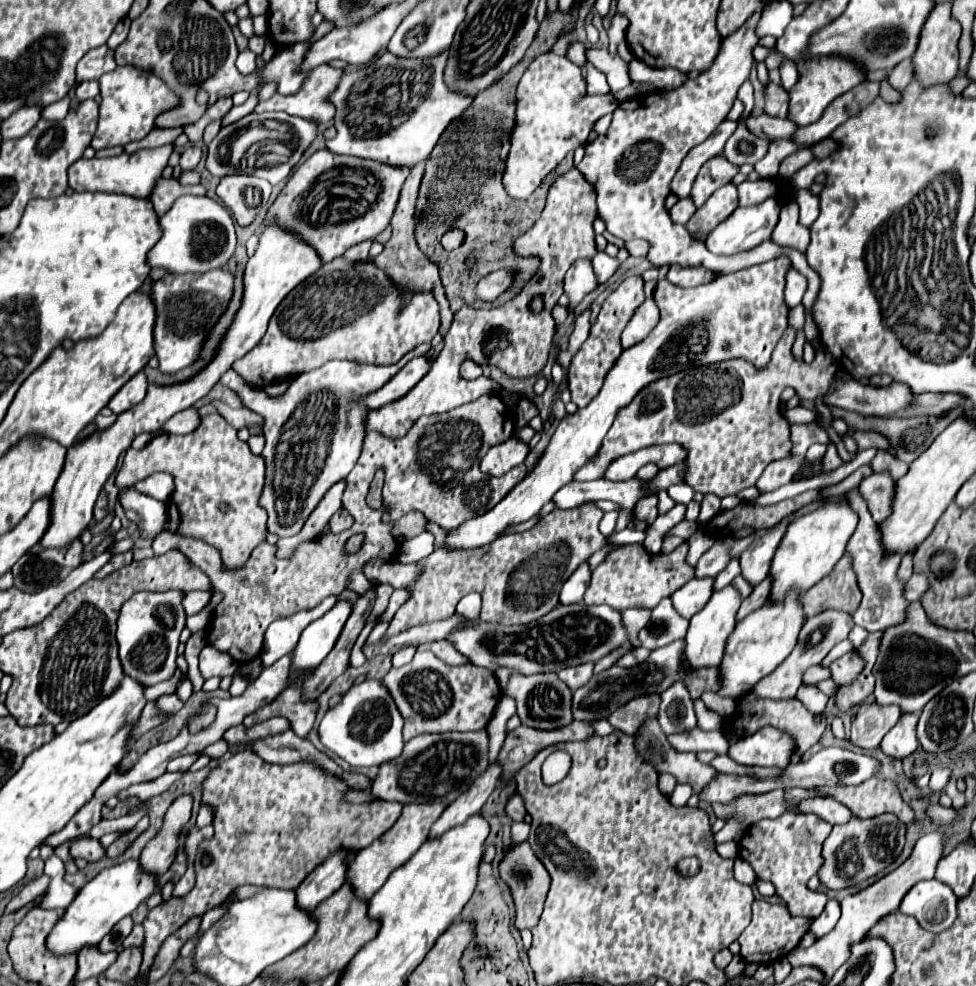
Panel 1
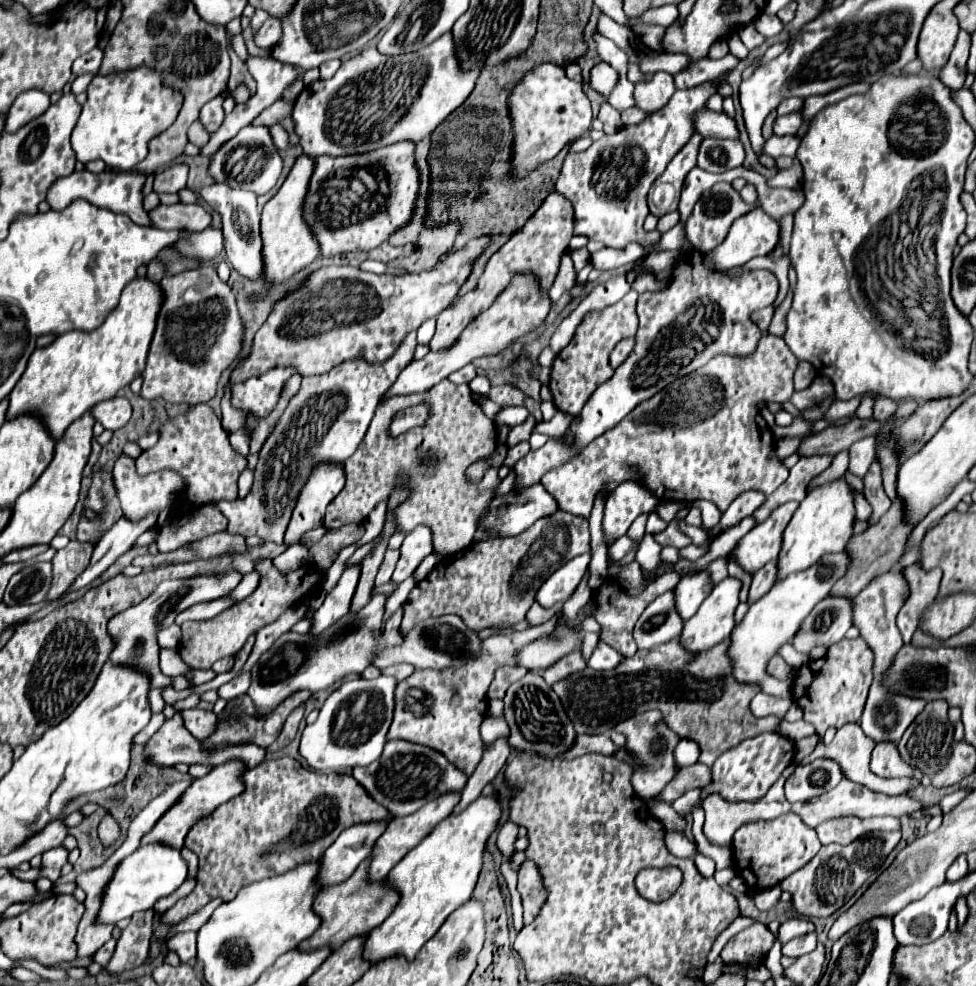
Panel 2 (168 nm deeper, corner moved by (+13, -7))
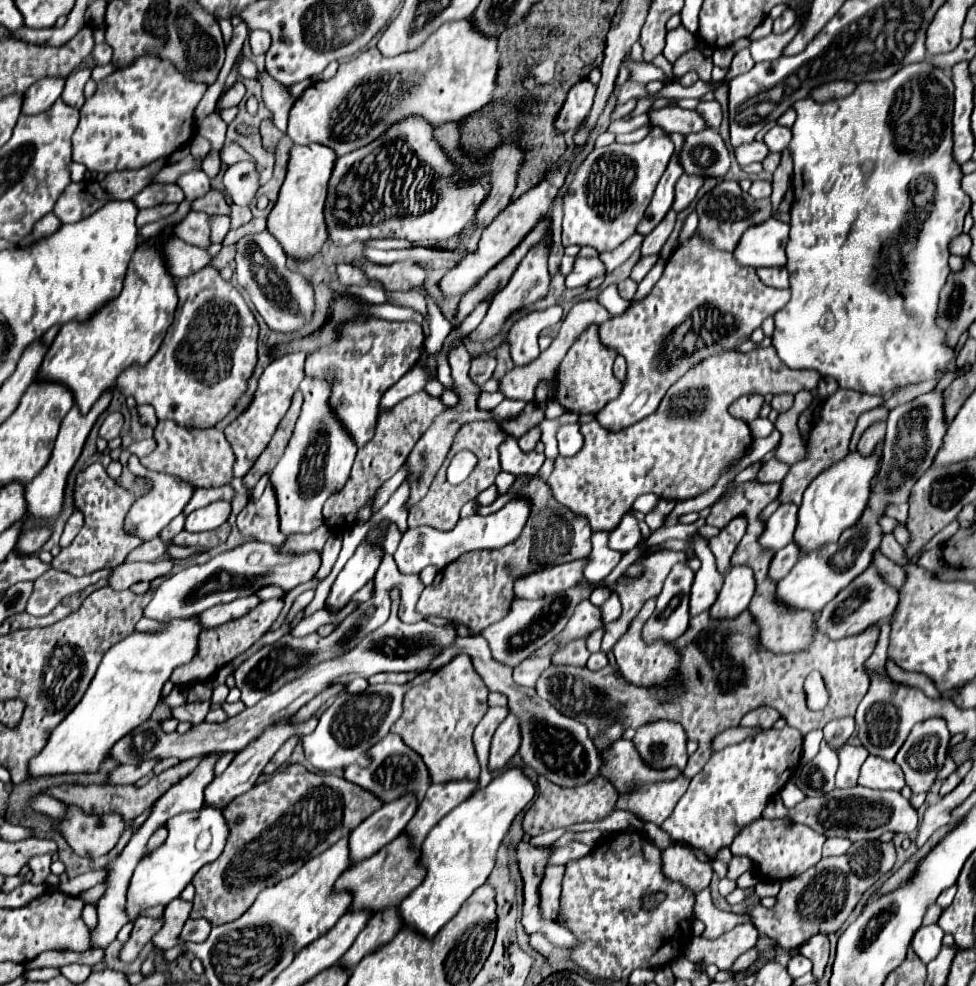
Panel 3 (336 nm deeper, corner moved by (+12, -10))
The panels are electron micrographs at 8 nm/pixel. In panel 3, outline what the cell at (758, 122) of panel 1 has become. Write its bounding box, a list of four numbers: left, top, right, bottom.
[649,106,707,134]

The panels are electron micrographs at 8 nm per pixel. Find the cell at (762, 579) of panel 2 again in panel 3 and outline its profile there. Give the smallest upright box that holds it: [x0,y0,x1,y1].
[767,542,799,582]

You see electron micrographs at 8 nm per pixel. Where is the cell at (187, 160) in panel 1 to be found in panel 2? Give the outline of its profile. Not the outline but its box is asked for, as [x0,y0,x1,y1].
[154,165,188,193]

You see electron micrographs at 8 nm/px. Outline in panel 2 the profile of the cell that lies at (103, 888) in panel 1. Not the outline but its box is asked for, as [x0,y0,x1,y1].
[98,843,188,925]

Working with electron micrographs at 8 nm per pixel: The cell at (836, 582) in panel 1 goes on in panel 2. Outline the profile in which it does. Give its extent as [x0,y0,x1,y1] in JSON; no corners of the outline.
[832,501,916,597]

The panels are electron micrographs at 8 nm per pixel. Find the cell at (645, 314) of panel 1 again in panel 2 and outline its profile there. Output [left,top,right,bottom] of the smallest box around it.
[610,337,634,369]

